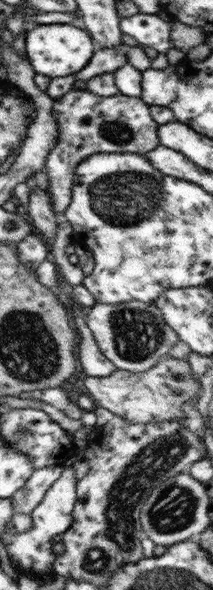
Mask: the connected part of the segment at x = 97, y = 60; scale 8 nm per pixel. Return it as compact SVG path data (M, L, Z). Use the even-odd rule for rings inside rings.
M121 43L115 48L107 48L107 50L99 50L95 52L95 56L91 58L89 64L75 73L76 80L91 80L100 74L113 72L116 68L128 63L127 51L129 45Z

